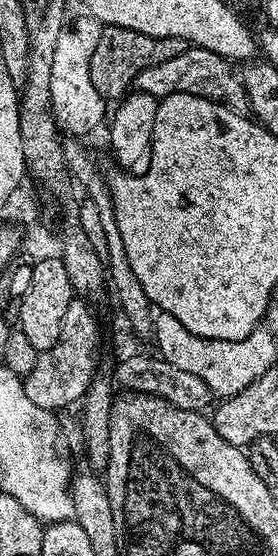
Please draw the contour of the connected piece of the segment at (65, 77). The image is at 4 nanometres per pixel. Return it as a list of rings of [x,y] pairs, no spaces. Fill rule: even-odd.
[[[72,17],[57,39],[57,49],[53,55],[53,80],[49,80],[51,111],[55,114],[60,131],[71,136],[84,136],[90,130],[97,129],[102,122],[104,125],[109,114],[108,103],[97,92],[97,88],[93,88],[89,72],[89,64],[93,60],[97,40],[101,40],[103,28],[96,18]]]

